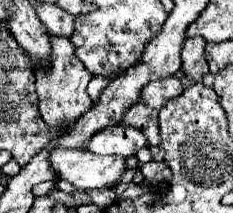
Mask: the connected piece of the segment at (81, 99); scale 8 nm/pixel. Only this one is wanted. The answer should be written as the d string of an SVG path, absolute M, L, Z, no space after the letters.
M51 36L51 68L45 72L43 70L35 72L37 94L39 94L39 112L51 128L61 128L61 126L75 122L81 114L85 114L93 106L93 102L87 94L87 84L91 82L93 74L87 72L87 68L81 64L81 60L77 60L73 50L75 48L69 42L69 38Z

